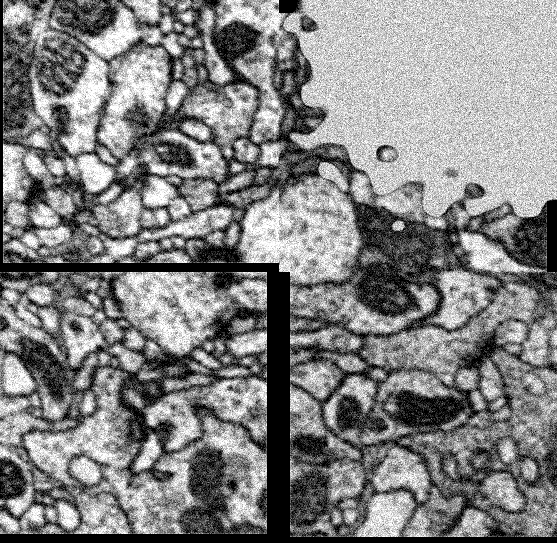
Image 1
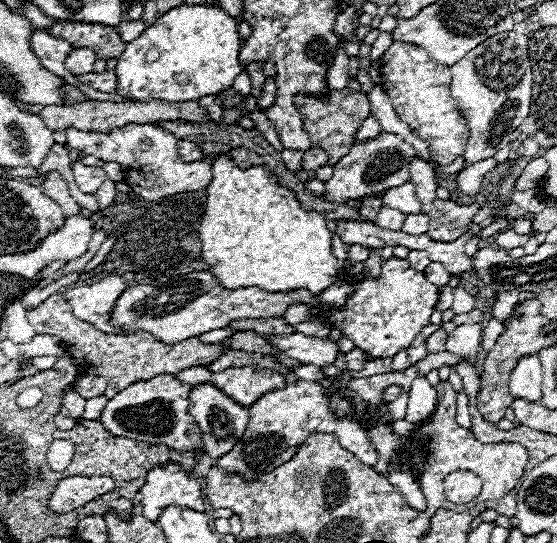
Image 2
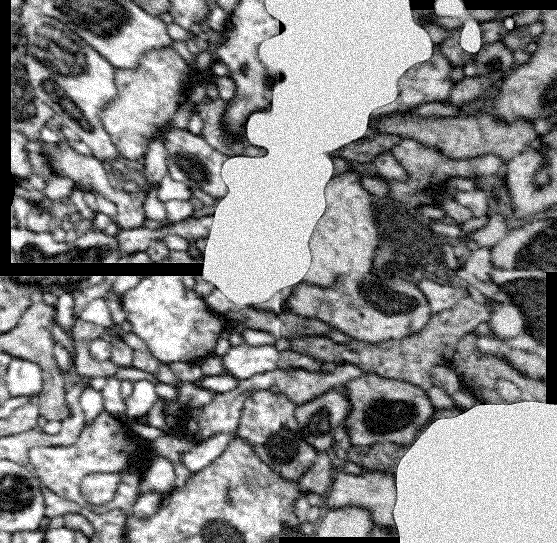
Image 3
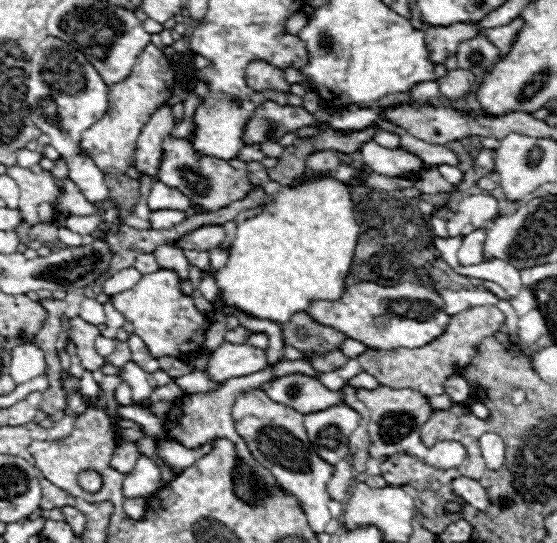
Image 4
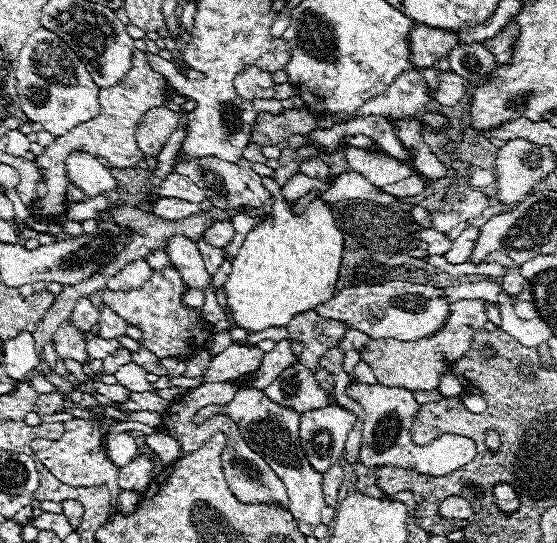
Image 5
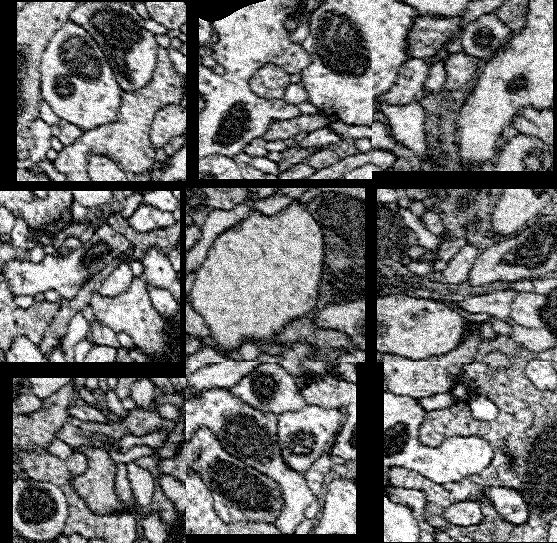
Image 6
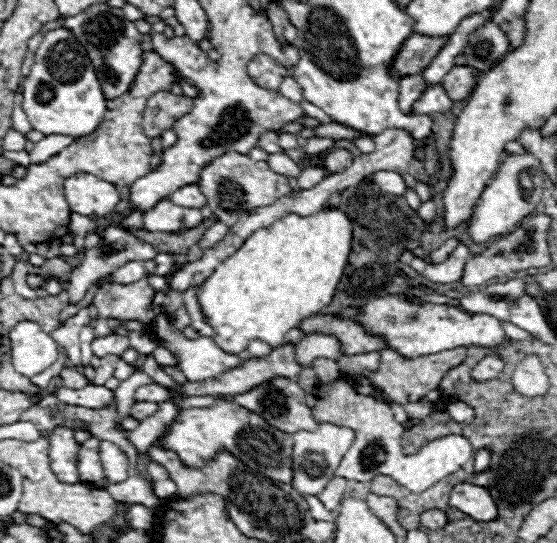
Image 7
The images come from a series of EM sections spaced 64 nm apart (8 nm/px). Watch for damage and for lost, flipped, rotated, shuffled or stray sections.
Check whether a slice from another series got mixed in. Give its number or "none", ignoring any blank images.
none

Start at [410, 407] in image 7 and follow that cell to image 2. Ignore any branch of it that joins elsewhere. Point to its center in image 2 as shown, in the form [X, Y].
[127, 360]

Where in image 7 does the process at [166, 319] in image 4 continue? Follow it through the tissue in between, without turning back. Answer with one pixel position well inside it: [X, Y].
[135, 301]

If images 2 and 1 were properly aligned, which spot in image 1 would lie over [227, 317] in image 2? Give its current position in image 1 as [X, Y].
[339, 318]

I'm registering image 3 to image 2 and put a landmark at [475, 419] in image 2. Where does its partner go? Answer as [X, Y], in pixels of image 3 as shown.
[82, 424]

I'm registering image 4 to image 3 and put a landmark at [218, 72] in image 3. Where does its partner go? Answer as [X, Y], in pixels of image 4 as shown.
[197, 64]

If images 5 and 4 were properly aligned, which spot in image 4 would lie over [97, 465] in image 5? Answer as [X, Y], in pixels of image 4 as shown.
[98, 475]

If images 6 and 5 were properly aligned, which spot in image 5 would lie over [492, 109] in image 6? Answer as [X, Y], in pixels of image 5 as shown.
[485, 125]

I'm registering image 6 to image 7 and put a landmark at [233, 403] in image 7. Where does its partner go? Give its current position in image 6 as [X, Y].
[218, 394]

